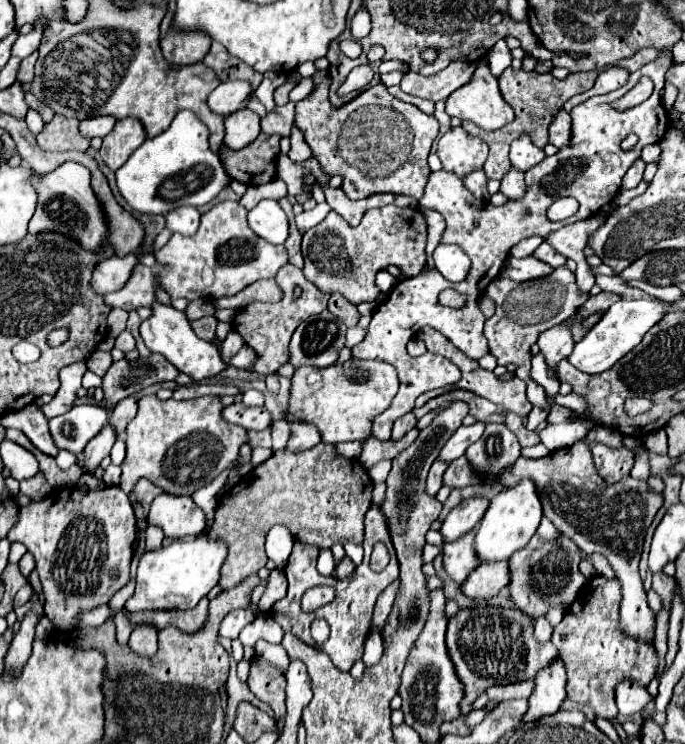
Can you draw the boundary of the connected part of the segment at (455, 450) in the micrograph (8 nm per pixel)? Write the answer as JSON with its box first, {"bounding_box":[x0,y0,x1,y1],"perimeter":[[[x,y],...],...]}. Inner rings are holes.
{"bounding_box":[439,421,485,461],"perimeter":[[[479,421],[473,423],[473,425],[469,425],[469,427],[461,425],[461,427],[453,433],[453,437],[445,443],[443,451],[439,453],[439,459],[453,461],[453,459],[461,457],[461,455],[467,451],[467,447],[469,447],[471,443],[475,443],[475,441],[481,437],[483,427],[485,427],[485,423],[479,423]]]}

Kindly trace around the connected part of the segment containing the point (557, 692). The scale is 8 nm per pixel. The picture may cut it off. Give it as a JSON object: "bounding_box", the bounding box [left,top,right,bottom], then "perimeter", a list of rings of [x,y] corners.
{"bounding_box":[523,657,565,723],"perimeter":[[[557,657],[549,667],[541,669],[535,677],[535,691],[529,699],[529,711],[523,717],[523,723],[537,721],[539,717],[547,717],[559,711],[563,699],[565,699],[565,665],[563,659]]]}

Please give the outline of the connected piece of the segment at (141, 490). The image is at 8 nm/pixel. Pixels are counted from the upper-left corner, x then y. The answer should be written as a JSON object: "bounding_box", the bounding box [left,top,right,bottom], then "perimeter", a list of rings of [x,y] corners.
{"bounding_box":[131,481,163,511],"perimeter":[[[139,481],[137,483],[137,487],[135,487],[135,491],[133,491],[133,495],[131,495],[131,499],[137,499],[143,507],[145,507],[145,511],[149,511],[147,507],[151,505],[151,501],[157,497],[157,495],[161,495],[163,493],[163,489],[161,487],[155,487],[153,483],[149,483],[149,481]]]}

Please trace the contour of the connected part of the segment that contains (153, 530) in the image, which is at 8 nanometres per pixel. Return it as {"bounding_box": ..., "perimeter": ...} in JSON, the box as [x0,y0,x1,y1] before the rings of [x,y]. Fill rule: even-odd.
{"bounding_box":[145,525,163,551],"perimeter":[[[149,525],[147,529],[145,529],[145,543],[147,543],[147,549],[151,551],[151,549],[159,549],[161,547],[161,543],[163,543],[163,531],[159,529],[159,527],[153,527],[153,525]]]}

